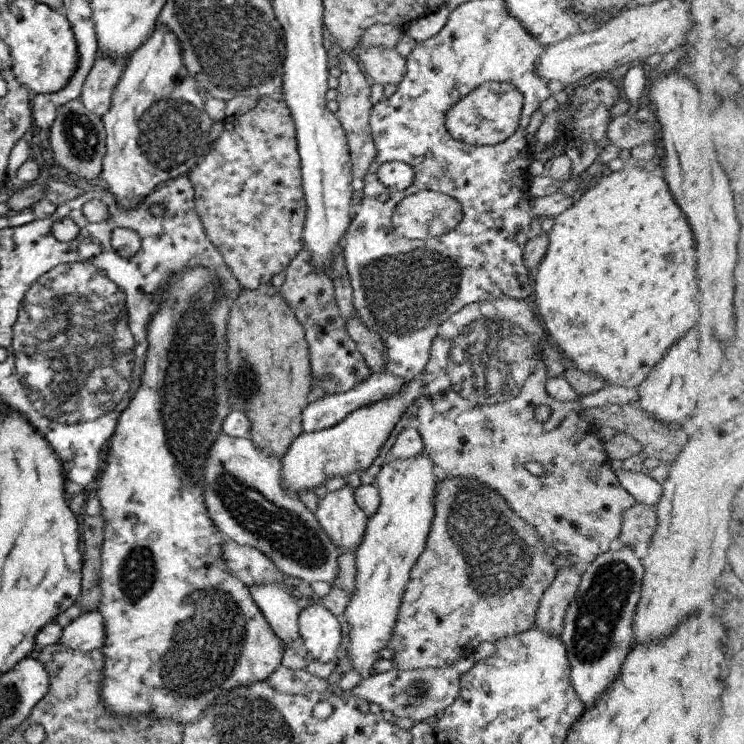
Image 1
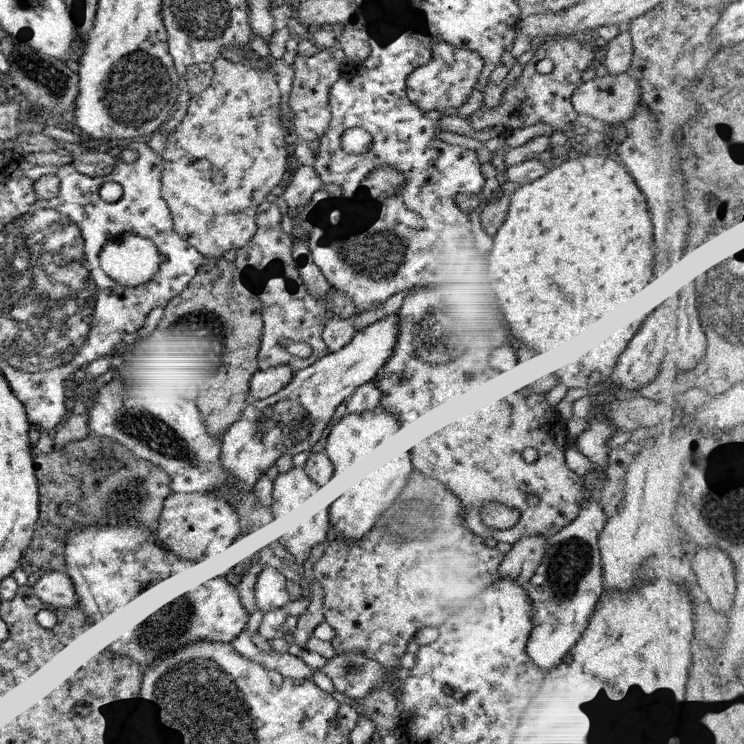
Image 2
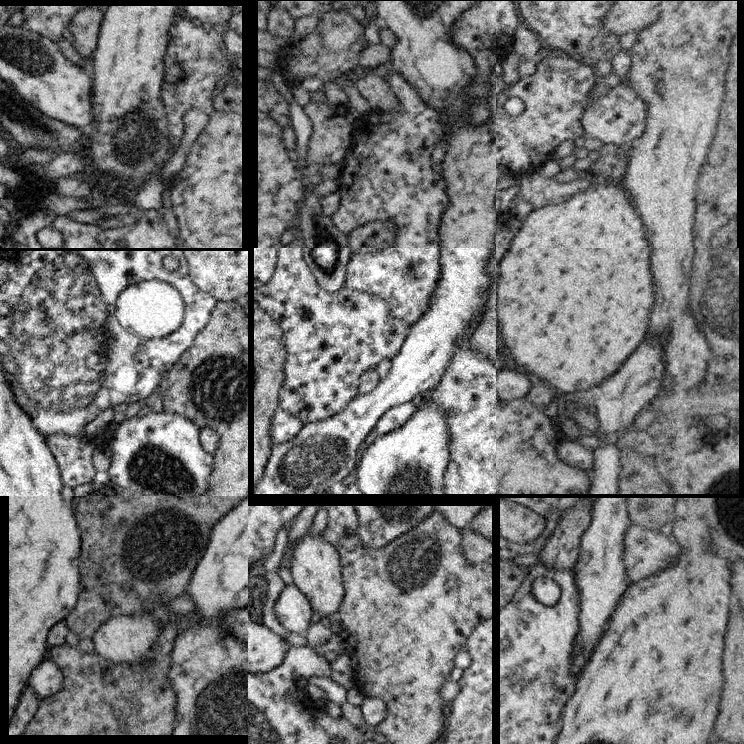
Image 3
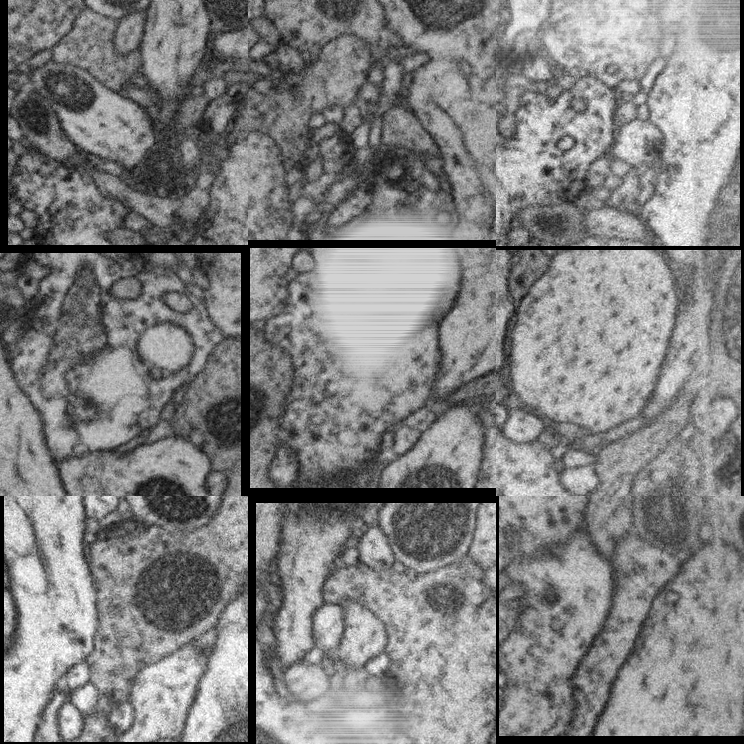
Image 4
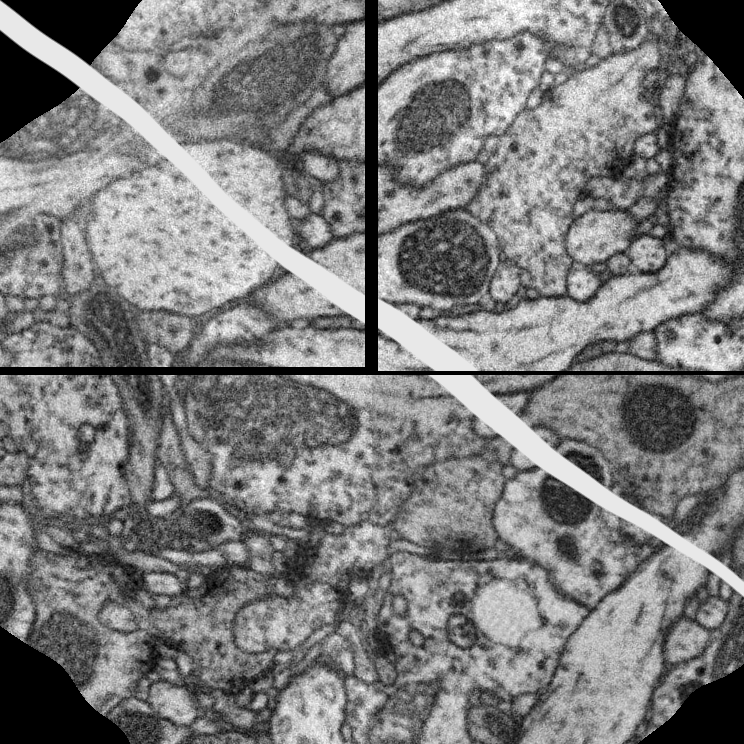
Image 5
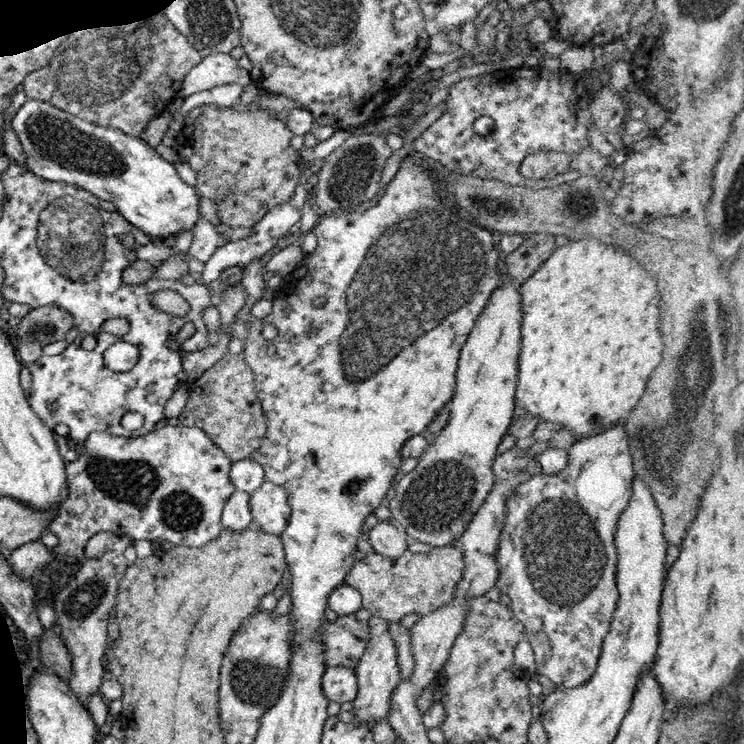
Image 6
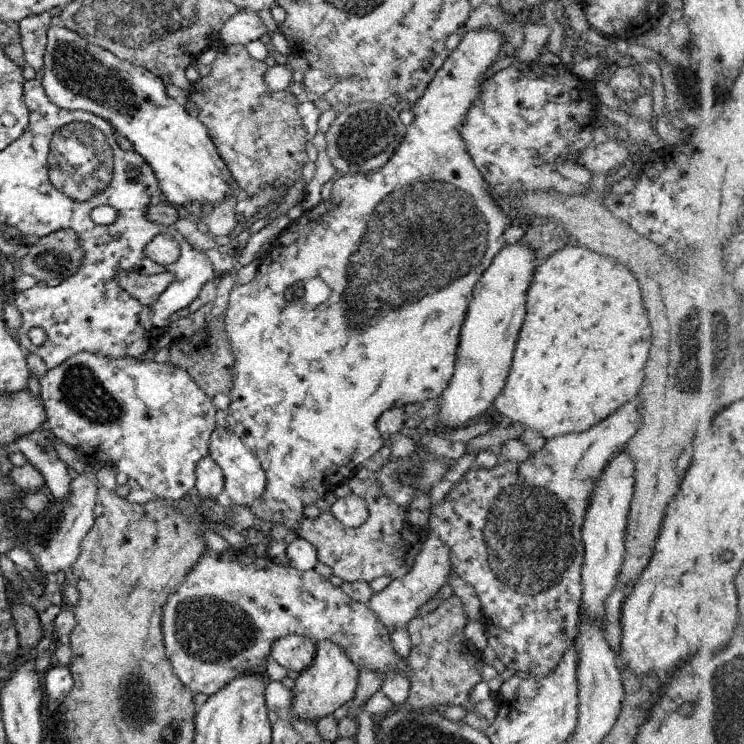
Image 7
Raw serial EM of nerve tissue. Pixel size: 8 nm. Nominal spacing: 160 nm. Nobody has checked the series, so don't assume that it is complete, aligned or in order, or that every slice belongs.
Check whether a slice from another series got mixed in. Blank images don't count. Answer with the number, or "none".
none

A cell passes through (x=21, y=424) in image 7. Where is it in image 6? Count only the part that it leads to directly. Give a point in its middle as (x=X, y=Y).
(x=11, y=524)

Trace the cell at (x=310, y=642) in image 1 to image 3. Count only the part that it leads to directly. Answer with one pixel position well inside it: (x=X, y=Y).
(x=291, y=610)

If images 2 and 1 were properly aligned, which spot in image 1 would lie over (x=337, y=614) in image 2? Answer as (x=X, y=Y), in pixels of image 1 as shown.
(x=382, y=636)

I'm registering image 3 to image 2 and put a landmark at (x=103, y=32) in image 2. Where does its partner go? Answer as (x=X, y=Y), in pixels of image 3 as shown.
(x=100, y=85)

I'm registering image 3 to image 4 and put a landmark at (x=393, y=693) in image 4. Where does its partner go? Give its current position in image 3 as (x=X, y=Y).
(x=355, y=663)

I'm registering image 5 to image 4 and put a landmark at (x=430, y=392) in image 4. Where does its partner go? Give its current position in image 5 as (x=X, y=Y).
(x=326, y=332)

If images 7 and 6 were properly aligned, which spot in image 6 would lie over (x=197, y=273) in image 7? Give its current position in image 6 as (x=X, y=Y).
(x=200, y=325)

